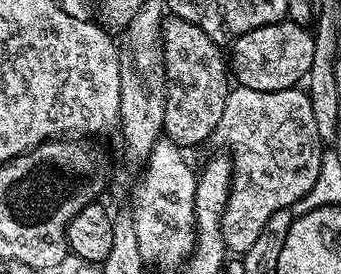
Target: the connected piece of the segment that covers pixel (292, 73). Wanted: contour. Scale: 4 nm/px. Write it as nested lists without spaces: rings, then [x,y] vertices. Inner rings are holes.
[[[290,20],[256,27],[234,39],[229,66],[236,83],[243,88],[270,92],[296,87],[309,73],[314,61],[312,31]]]

